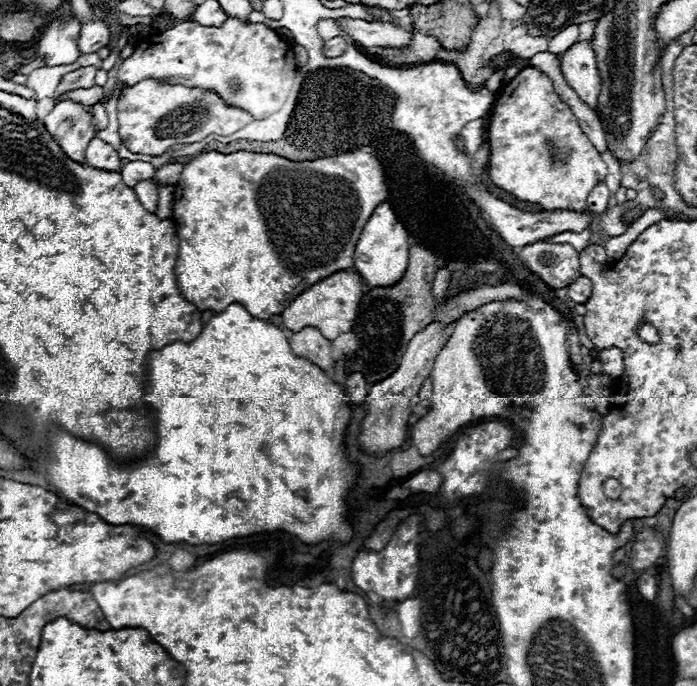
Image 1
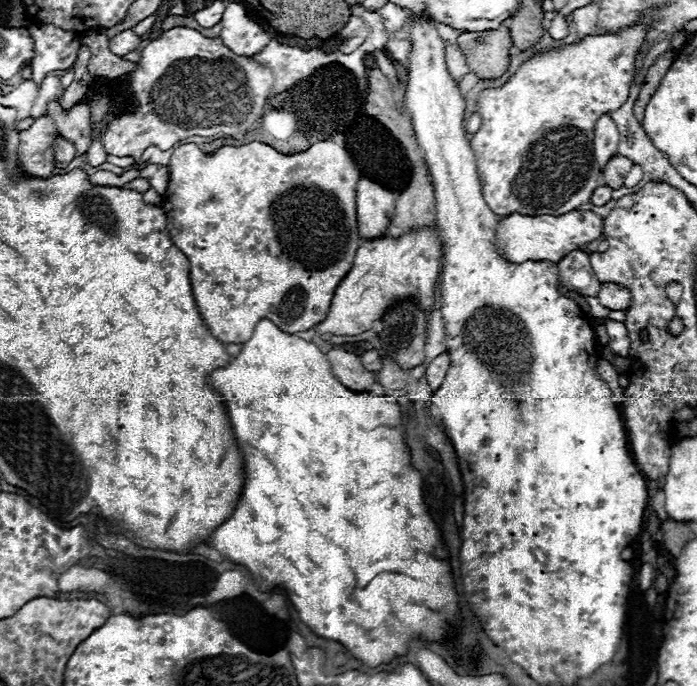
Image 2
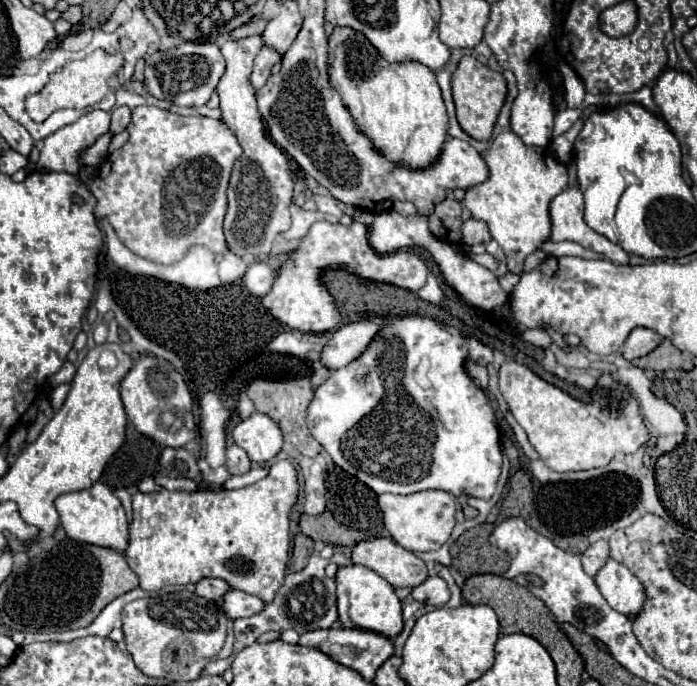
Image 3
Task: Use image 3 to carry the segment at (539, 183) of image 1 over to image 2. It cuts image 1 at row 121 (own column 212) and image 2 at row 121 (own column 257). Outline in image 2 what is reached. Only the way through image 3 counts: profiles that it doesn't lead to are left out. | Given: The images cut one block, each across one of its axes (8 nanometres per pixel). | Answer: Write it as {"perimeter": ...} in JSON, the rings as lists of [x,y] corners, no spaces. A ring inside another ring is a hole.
{"perimeter":[[[646,22],[616,34],[584,36],[576,44],[560,44],[552,50],[540,50],[520,64],[502,88],[486,88],[480,92],[478,112],[482,116],[482,126],[472,136],[470,146],[476,156],[484,200],[498,212],[498,216],[508,216],[512,212],[524,216],[566,214],[566,210],[576,210],[590,202],[592,192],[602,184],[592,144],[596,120],[604,112],[618,110],[628,100],[634,78],[634,60],[644,44],[648,28]]]}

